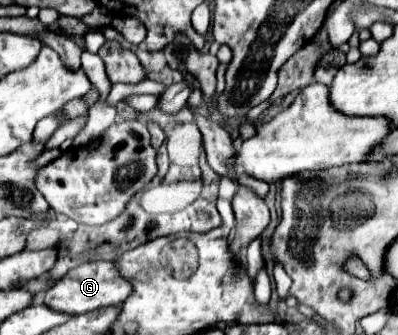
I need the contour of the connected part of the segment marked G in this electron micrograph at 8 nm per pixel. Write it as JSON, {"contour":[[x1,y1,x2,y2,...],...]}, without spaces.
{"contour":[[99,260,99,262,87,262,73,270,69,270,61,280,57,280,47,292,45,292,45,306,65,312,65,314,85,314,103,306,117,306,123,304,127,294,131,294,131,282,121,276,121,272,115,268,113,262]]}

